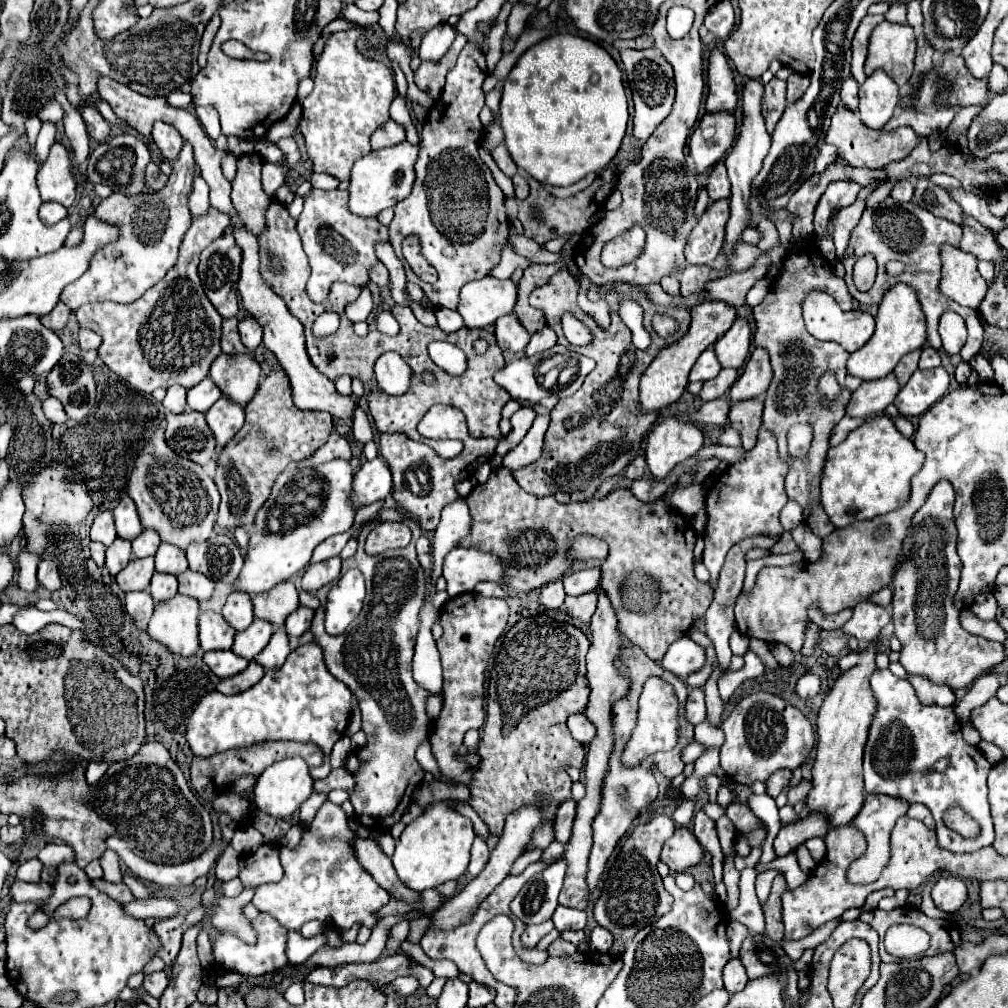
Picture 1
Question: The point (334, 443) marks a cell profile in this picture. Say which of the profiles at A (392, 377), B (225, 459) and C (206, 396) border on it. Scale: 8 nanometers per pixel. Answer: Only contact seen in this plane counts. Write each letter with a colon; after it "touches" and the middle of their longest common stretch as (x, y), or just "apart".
A: apart
B: touches (317, 449)
C: apart

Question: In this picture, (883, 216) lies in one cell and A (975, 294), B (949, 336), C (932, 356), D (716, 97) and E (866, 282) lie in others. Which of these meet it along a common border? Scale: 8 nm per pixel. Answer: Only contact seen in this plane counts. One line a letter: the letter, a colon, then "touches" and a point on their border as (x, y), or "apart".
A: touches (940, 278)
B: touches (964, 323)
C: touches (933, 347)
D: apart
E: touches (876, 272)

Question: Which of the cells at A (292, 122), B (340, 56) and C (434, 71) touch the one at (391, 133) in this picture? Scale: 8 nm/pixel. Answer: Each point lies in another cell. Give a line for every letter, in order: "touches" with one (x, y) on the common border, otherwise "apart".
A: apart
B: touches (374, 132)
C: apart

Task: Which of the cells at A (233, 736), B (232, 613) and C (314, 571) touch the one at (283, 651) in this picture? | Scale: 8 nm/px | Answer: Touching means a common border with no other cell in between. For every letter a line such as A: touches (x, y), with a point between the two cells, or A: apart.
A: touches (283, 663)
B: apart
C: apart

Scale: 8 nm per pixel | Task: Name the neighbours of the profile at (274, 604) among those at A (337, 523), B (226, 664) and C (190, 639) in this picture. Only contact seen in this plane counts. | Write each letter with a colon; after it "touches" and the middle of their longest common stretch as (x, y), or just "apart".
A: touches (271, 587)
B: apart
C: apart

